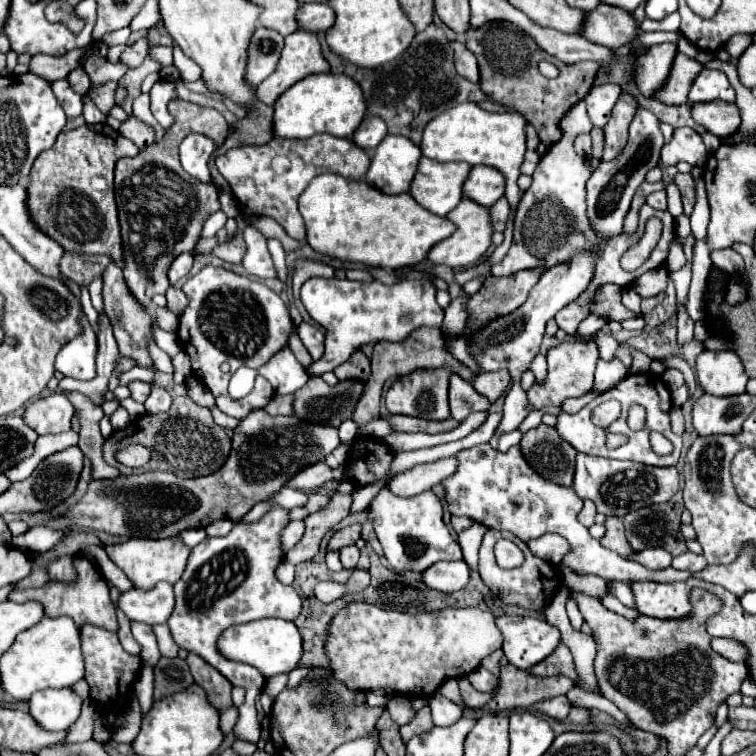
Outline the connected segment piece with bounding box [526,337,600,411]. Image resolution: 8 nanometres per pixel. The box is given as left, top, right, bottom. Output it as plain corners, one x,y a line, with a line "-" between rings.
586,337
580,341
570,341
570,343
560,343
556,347
552,347
546,355
548,359
548,377
542,385
534,383
526,395
528,395
528,403
532,407
532,411
544,409
544,407
560,407
560,403
568,397
582,397
584,393
588,393
592,389
594,383
594,369
596,363
600,359
598,353
598,345
594,341
594,337

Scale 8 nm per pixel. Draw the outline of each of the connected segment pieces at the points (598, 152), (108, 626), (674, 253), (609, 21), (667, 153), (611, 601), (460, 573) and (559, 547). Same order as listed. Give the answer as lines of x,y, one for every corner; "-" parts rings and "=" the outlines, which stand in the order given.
594,127
590,131
590,135
592,135
592,157
600,159
602,157
602,147
604,147
604,133
602,133
602,129
=
78,555
78,583
74,587
62,587
62,583
46,583
40,589
16,589
8,595
10,601
14,603
28,603
28,601
38,601
44,607
46,617
60,617
68,615
74,619
78,629
82,629
86,623
105,628
108,631
118,631
118,620
112,599
110,599
110,587
102,579
102,575
82,557
=
672,243
670,247
670,255
668,255
668,271
678,271
686,265
686,255
682,251
682,247
676,243
=
600,3
596,9
586,11
580,35
596,45
616,49
630,43
638,31
634,17
628,11
=
680,127
674,131
672,139
662,147
662,157
660,163
664,167
676,165
680,161
686,161
690,165
704,165
706,163
706,147
702,143
702,137
690,129
690,127
=
606,593
604,597
601,599
602,605
604,605
608,610
614,611
622,617
626,617
626,619
636,619
640,613
638,611
632,611
632,609
628,609
626,605
622,605
616,597
612,597
610,593
=
438,561
422,573
422,583
438,591
458,591
468,585
468,565
464,561
=
546,533
538,539
532,539
528,541
528,547
530,551
534,551
534,555
538,555
540,559
547,562
553,562
552,565
559,565
562,560
562,555
570,549
566,545
566,539
562,539
560,535
552,535
552,533

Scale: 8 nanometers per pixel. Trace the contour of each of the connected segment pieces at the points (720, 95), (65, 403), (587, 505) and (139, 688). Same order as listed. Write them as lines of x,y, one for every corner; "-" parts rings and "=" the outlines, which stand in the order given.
702,69
702,73
694,79
688,101
690,103
704,103
704,101
726,101
734,103
736,93
728,81
728,77
722,71
716,69
=
52,393
26,407
22,421
38,435
62,433
72,427
74,407
62,393
=
584,501
584,507
582,507
582,511
578,513
580,523
584,523
586,527
592,527
592,525
594,525
594,517
596,517
596,507
594,507
594,503
=
142,665
142,675
138,675
138,683
134,683
134,695
140,703
142,715
146,715
152,709
152,685
154,685
154,673
150,665

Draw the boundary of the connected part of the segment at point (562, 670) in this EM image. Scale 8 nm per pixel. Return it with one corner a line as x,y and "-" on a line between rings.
558,645
546,659
542,659
540,663
536,663
530,669
534,675
566,675
570,679
576,681
576,671
574,671
574,661
572,661
572,653
568,651
566,645

